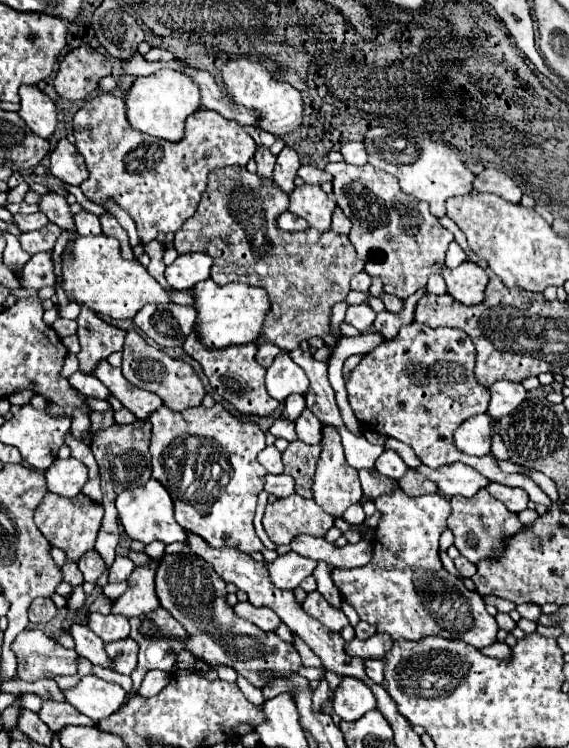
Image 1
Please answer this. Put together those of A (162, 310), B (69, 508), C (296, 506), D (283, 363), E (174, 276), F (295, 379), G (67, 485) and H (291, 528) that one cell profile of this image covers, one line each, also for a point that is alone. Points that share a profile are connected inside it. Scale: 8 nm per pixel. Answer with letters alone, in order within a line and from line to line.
A
B
C H
D F
E
G

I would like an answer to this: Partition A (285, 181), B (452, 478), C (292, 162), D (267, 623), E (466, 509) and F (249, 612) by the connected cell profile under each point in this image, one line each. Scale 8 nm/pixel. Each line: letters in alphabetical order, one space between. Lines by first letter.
A C
B
D F
E

